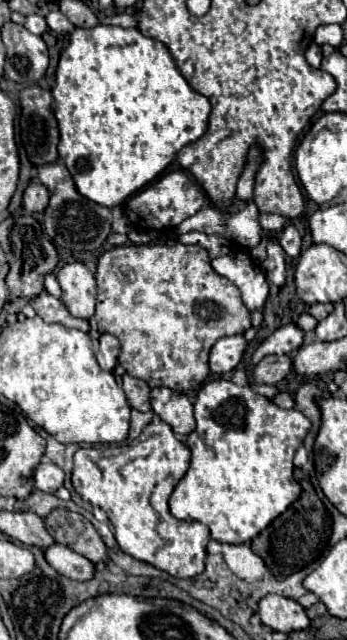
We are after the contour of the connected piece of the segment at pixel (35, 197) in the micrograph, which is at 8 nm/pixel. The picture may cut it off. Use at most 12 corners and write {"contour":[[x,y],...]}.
{"contour":[[32,183],[24,193],[24,207],[42,213],[50,193],[42,183]]}

